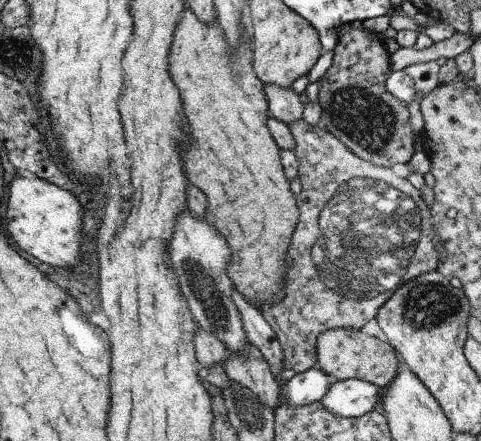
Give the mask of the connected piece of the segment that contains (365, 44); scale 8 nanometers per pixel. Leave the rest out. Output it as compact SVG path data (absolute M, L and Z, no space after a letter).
M346 24L339 28L339 40L333 49L333 64L319 79L318 101L322 115L318 125L335 135L350 151L365 162L378 167L396 168L406 165L413 156L414 135L407 103L387 91L385 81L391 74L390 56L380 35L374 31L361 31Z

